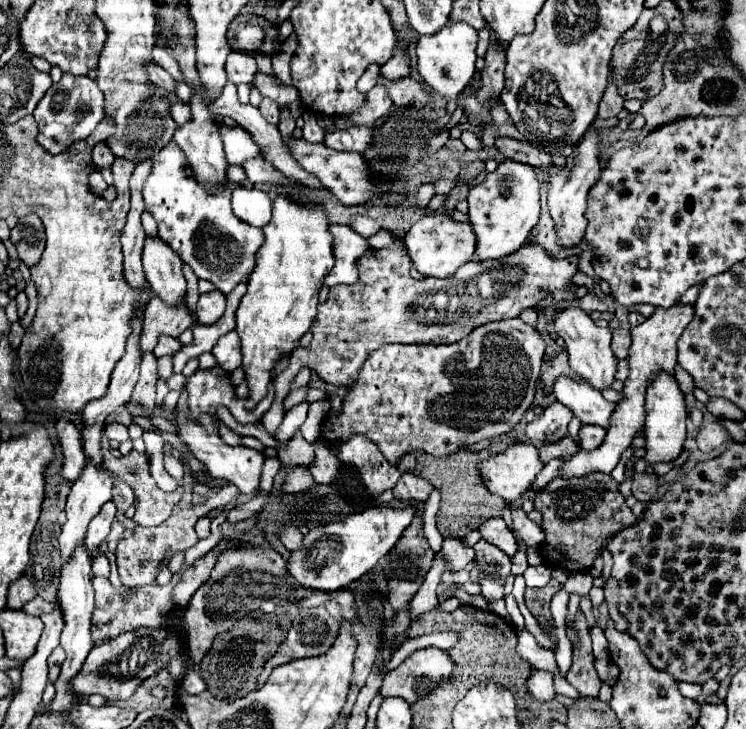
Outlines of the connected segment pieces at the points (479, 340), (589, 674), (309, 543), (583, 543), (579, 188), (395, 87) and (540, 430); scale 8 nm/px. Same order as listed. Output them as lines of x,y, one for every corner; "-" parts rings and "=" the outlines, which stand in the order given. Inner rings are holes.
519,317
515,319
503,319
499,323
485,323
481,327
477,327
475,331
471,331
465,339
457,341
457,343
451,343
451,345
387,345
387,347
381,347
379,351
373,351
369,355
369,359
365,361
361,373
359,373
359,379
357,383
349,389
345,401
343,401
343,407
337,415
329,415
323,423
323,439
327,441
341,441
341,439
347,439
351,433
363,433
367,435
373,443
377,443
377,447
381,449
381,453
387,457
387,461
391,465
397,465
399,459
409,453
411,449
421,449
425,453
431,453
431,455
449,455
461,447
469,447
477,441
483,441
483,439
491,439
491,437
497,437
501,433
509,433
525,415
525,411
531,407
533,403
533,395
535,395
535,387
537,387
537,377
539,377
539,369
541,369
541,363
543,363
543,355
545,355
545,341
543,337
539,335
539,331
527,323
523,323
=
579,615
575,627
579,629
581,641
579,645
573,649
573,665
567,671
565,679
581,693
581,695
591,695
597,697
599,687
601,687
601,679
595,671
595,655
591,649
591,637
589,637
589,625
585,623
583,615
=
367,507
359,513
345,517
343,521
329,523
325,527
315,527
305,535
305,543
301,549
291,551
291,559
287,561
289,573
295,581
309,589
319,591
337,591
347,583
361,579
367,571
371,571
399,541
403,531
411,525
415,517
415,507
391,509
391,507
=
587,473
575,479
555,477
535,495
533,505
543,515
541,529
547,535
543,545
545,563
567,571
589,569
597,551
607,545
607,539
637,521
633,511
625,505
625,497
617,491
617,481
607,473
=
589,129
585,133
585,137
577,143
575,151
567,157
567,165
563,167
563,171
553,173
551,177
551,187
549,187
549,211
551,217
557,225
557,235
559,235
559,243
563,247
571,247
575,243
581,241
581,237
585,235
585,227
587,227
587,219
585,219
585,211
587,211
587,195
589,189
595,185
595,179
599,179
601,167
599,167
599,133
597,129
=
381,73
377,77
377,83
383,83
393,99
395,105
403,107
403,105
409,105
409,103
431,103
431,99
427,97
427,93
423,91
423,87
413,81
411,77
409,79
385,79
=
553,401
549,407
543,409
541,415
537,415
525,427
525,433
533,441
553,443
567,437
567,425
571,419
573,419
573,411
569,411
569,407
561,407
559,401

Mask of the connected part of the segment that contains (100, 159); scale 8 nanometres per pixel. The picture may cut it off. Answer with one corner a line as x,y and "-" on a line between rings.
101,141
93,147
93,163
97,169
103,169
103,167
111,167
115,155
111,155
111,151
107,151
107,143

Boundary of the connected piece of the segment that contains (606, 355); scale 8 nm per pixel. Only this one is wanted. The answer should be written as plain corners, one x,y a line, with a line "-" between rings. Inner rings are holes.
569,307
569,309
559,311
555,317
555,331
567,343
569,367
597,391
611,389
611,385
615,383
615,373
617,373
617,363
619,363
619,359
615,357
611,349
611,331
597,327
593,319
579,307

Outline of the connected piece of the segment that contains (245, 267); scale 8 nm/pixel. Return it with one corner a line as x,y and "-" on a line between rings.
169,143
155,155
153,169
143,187
145,207
159,225
159,237
191,265
199,279
211,281
229,295
255,267
255,253
263,243
263,231
237,219
231,209
231,193
213,195
201,189
177,143

